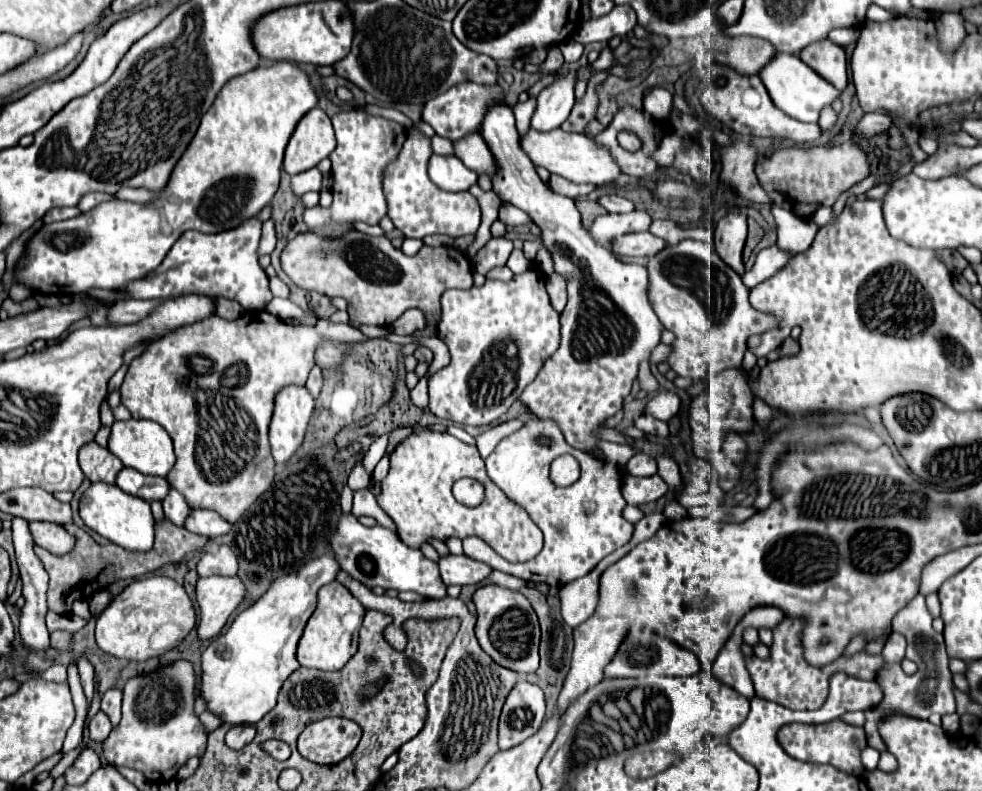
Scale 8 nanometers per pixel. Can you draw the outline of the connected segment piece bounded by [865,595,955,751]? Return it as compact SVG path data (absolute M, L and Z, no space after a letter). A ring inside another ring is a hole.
M917 595L915 599L911 599L895 617L893 617L893 631L891 633L881 655L887 661L887 665L883 665L883 669L877 673L877 679L881 683L881 689L885 693L883 701L865 711L867 715L867 723L865 723L865 733L867 733L867 743L877 749L877 751L885 751L886 745L879 737L877 731L877 723L889 715L889 713L903 713L909 717L917 717L917 719L929 719L931 711L939 713L939 715L947 715L947 713L955 713L955 695L953 695L953 675L949 671L949 657L945 655L945 643L941 639L941 635L937 635L935 631L929 631L929 625L923 623L919 635L917 635L919 623L917 623ZM905 637L907 637L907 659L917 663L917 673L915 675L905 675L901 669L901 661L905 657Z

